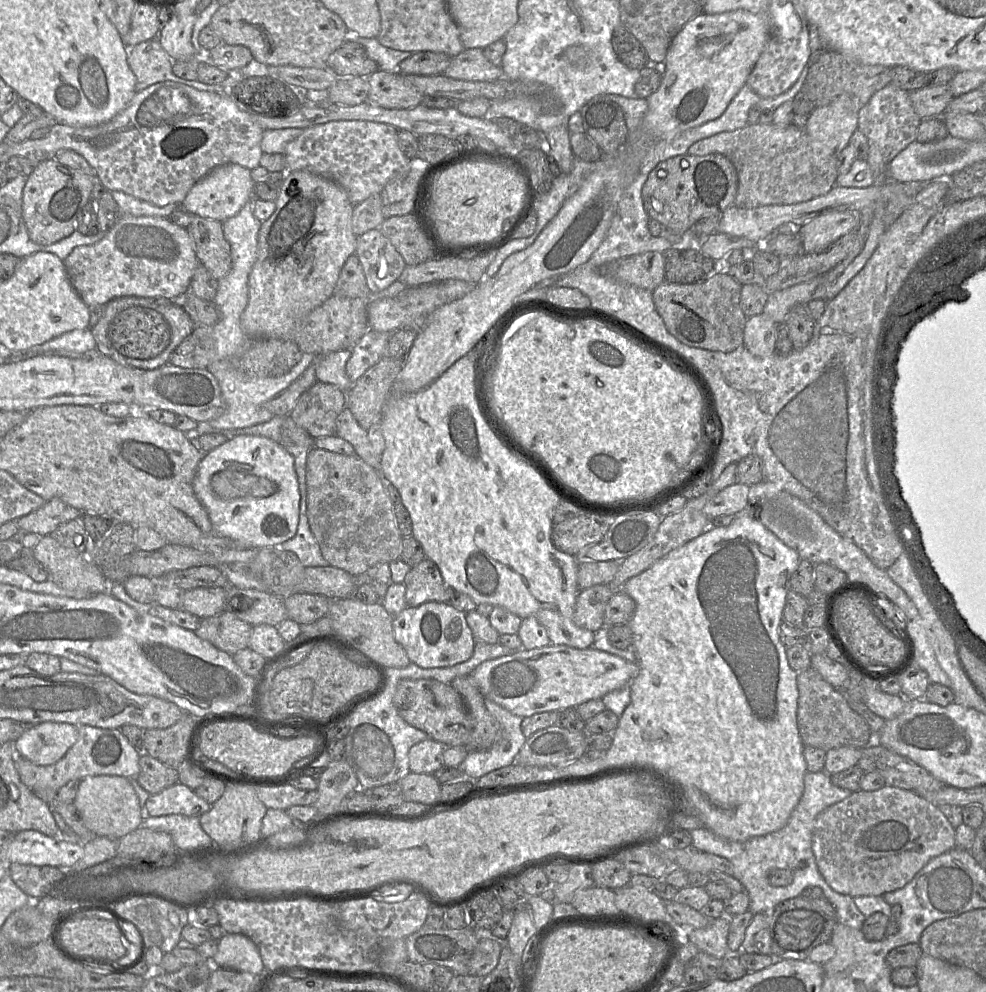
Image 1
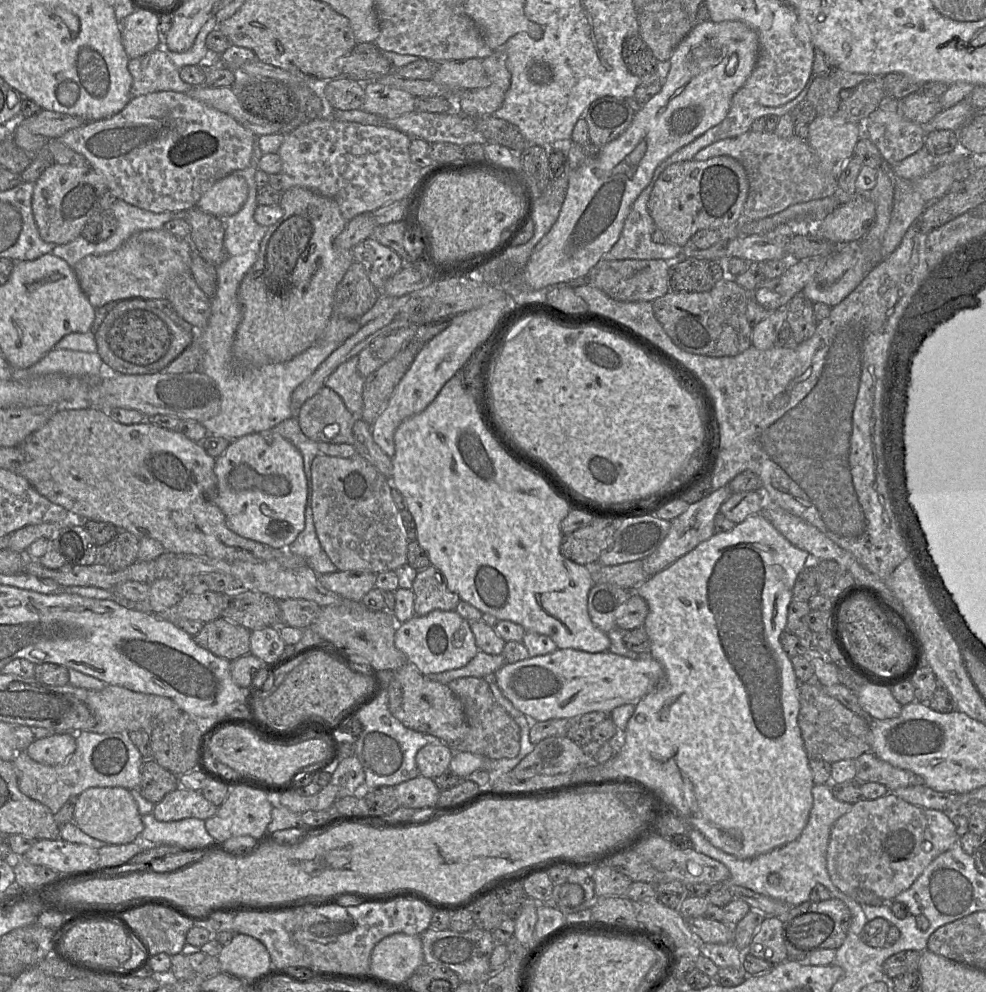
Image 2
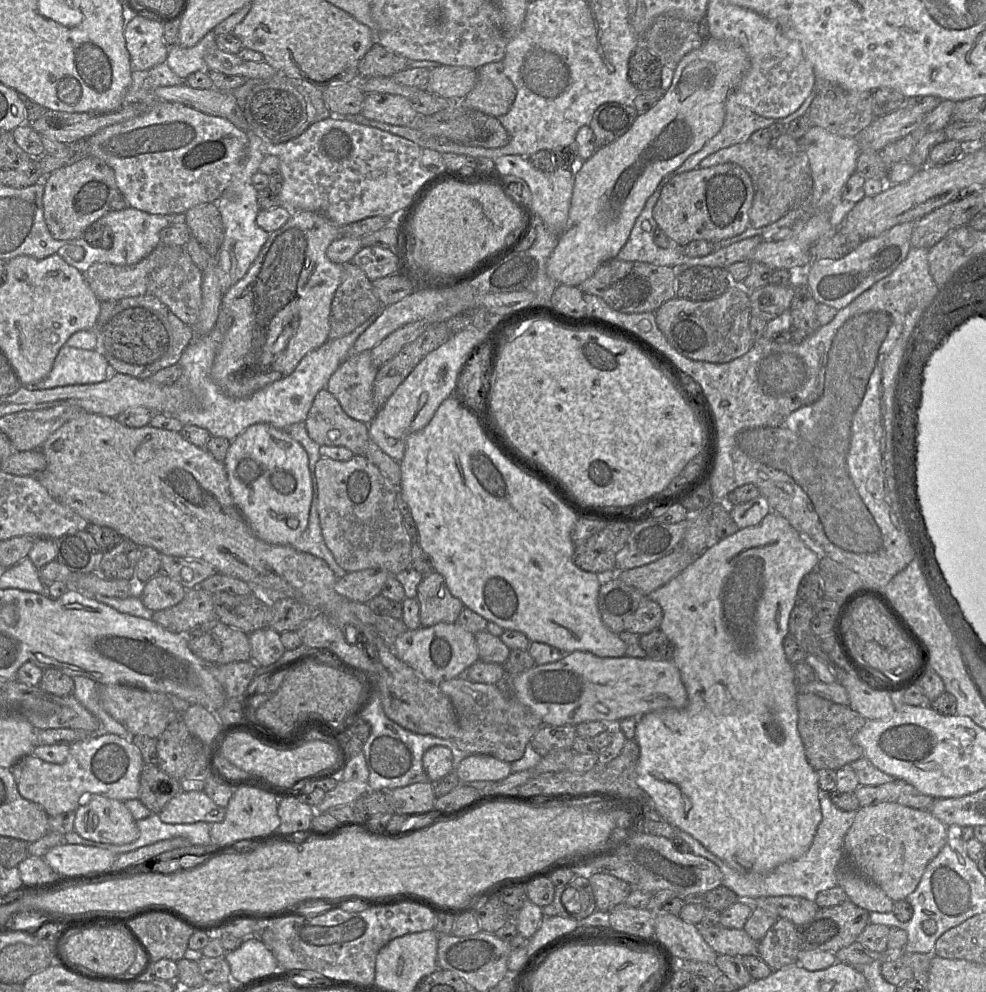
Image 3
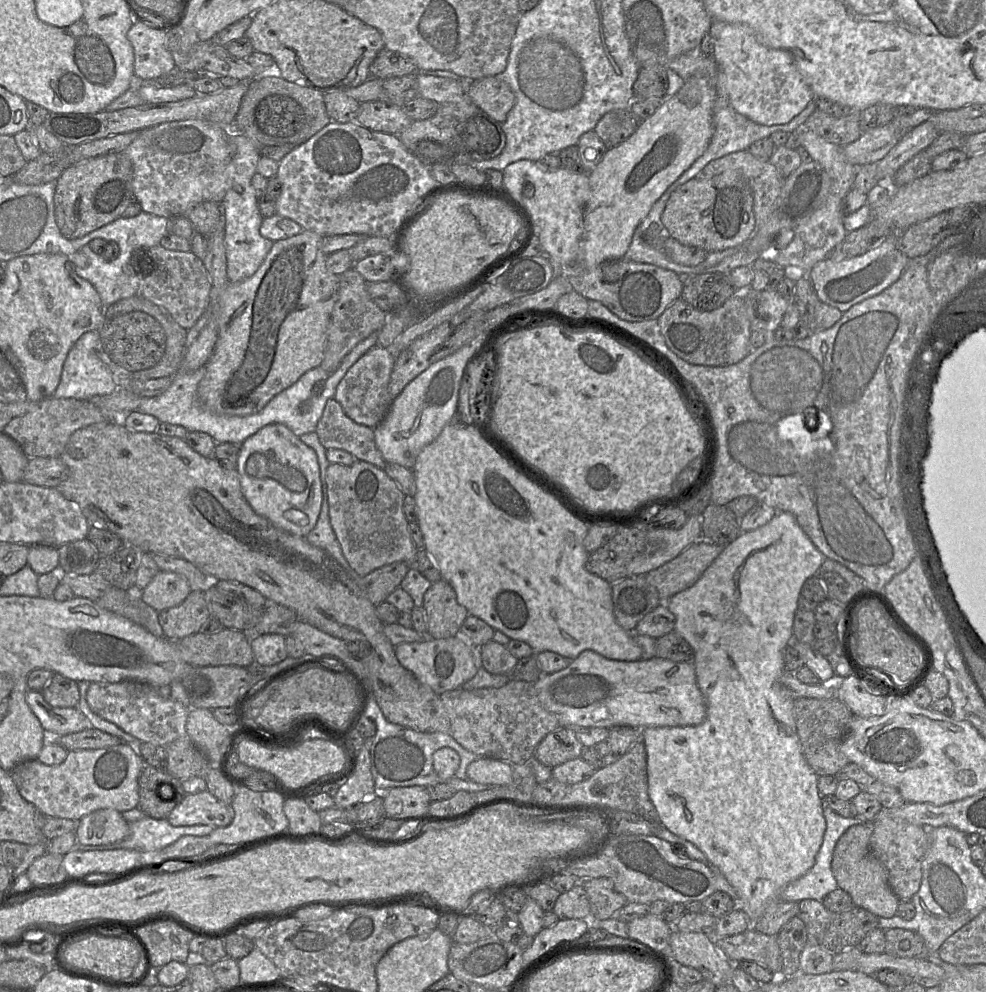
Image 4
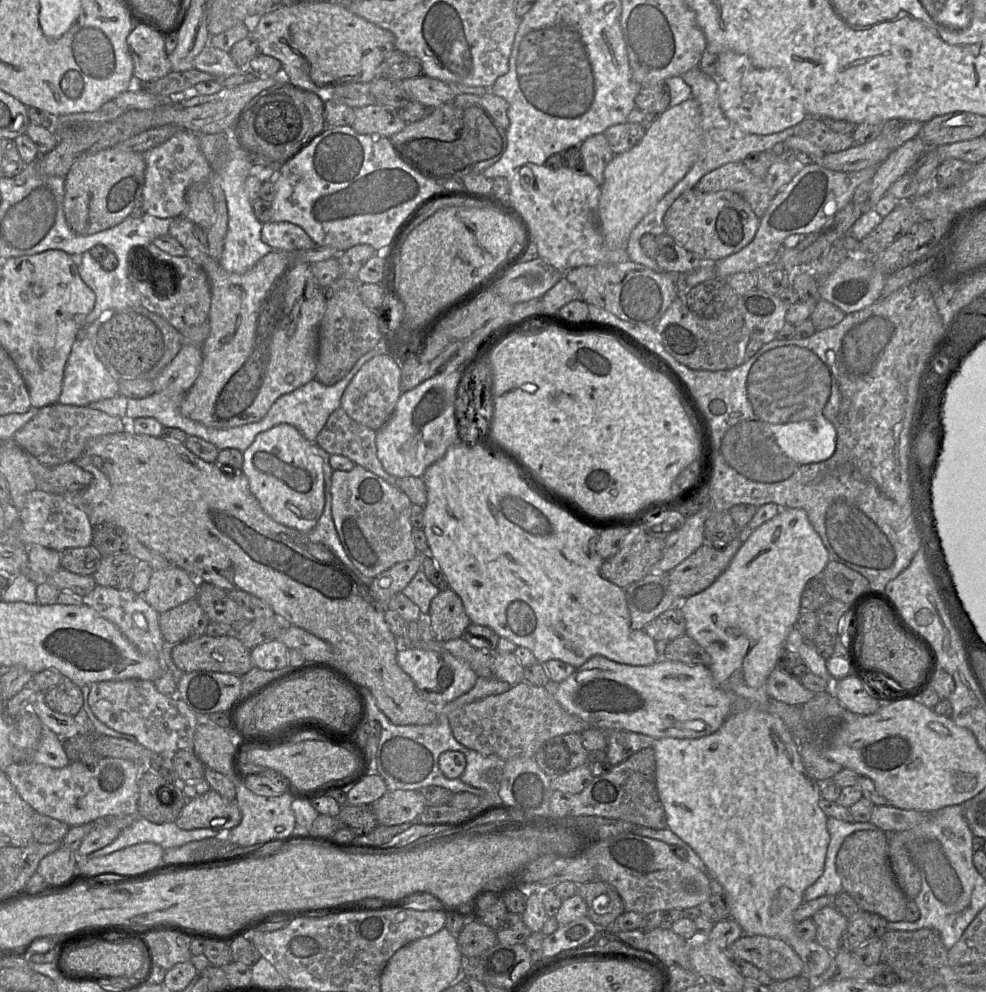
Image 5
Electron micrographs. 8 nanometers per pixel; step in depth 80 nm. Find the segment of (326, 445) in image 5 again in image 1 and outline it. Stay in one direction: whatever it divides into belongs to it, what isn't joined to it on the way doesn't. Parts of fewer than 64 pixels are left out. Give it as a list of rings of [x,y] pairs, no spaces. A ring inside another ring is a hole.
[[[316,381],[289,414],[312,438],[335,436],[336,419],[346,408],[346,394],[336,386]]]

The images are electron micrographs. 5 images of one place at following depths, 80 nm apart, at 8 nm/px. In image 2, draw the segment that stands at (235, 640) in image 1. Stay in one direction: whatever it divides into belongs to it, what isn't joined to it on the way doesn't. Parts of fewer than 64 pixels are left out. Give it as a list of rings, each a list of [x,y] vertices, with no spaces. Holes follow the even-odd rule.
[[[219,617],[205,623],[193,638],[198,646],[215,656],[234,661],[250,654],[250,635],[247,628]]]

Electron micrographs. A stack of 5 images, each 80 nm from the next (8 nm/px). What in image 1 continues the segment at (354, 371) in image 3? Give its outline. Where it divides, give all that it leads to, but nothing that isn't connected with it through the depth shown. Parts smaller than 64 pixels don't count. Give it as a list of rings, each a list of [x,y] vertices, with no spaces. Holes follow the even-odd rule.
[[[339,350],[325,355],[315,355],[315,375],[317,381],[336,386],[347,394],[353,383],[346,374],[346,363],[351,356],[351,350]]]

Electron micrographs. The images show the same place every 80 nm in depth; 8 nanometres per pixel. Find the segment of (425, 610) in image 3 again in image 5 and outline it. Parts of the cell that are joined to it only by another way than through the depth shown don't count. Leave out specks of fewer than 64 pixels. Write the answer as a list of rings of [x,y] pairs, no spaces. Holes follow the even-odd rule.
[[[451,589],[440,590],[431,600],[428,612],[436,640],[461,638],[471,623],[461,598]]]

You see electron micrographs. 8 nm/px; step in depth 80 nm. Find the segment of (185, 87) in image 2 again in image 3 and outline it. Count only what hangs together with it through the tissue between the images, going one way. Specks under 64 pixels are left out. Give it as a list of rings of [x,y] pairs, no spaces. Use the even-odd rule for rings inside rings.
[[[166,62],[151,69],[132,71],[132,83],[128,88],[124,104],[139,101],[154,101],[154,90],[163,86],[177,86],[185,83]]]

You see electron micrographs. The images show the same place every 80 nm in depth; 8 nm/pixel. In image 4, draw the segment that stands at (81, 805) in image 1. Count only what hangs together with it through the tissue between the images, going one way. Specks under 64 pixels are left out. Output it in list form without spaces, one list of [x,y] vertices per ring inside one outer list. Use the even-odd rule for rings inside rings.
[[[100,809],[84,816],[75,829],[77,841],[91,846],[119,843],[129,834],[129,823],[114,809]]]

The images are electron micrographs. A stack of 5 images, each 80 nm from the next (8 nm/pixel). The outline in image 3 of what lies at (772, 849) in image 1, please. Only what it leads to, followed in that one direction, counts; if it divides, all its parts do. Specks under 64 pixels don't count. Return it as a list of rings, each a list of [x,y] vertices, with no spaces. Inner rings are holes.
[[[821,789],[820,807],[822,820],[809,850],[800,858],[783,863],[766,873],[739,872],[733,869],[709,851],[699,840],[677,827],[675,837],[681,836],[690,846],[692,853],[702,856],[716,864],[723,873],[722,885],[731,889],[741,901],[752,901],[760,897],[779,896],[797,896],[815,901],[821,891],[839,886],[837,869],[844,858],[843,841],[856,816],[856,811],[844,811],[835,806],[831,800],[830,793],[822,792]]]

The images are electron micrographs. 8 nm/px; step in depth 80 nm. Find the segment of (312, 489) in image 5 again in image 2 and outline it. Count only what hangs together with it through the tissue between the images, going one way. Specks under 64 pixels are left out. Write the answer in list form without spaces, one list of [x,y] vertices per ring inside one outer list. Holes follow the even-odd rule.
[[[270,431],[244,435],[230,441],[226,450],[215,459],[217,478],[215,504],[225,516],[227,527],[237,535],[283,550],[293,543],[305,528],[307,480],[303,457],[288,440]]]

